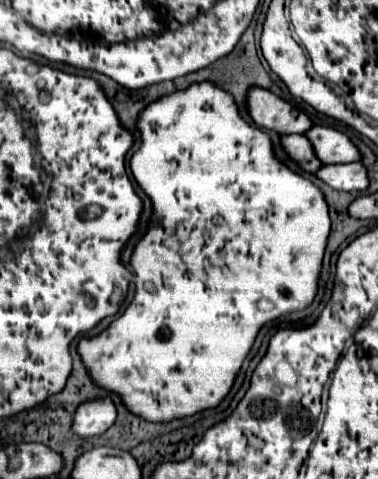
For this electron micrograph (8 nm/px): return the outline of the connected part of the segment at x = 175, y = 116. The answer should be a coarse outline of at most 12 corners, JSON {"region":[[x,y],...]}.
{"region":[[213,82],[139,112],[157,216],[77,352],[161,424],[317,296],[323,192]]}

